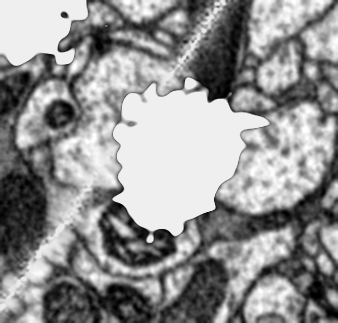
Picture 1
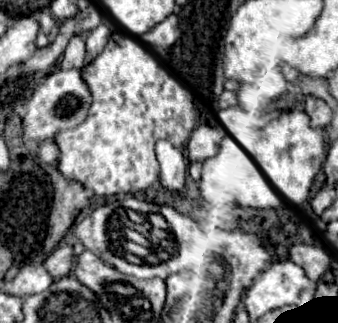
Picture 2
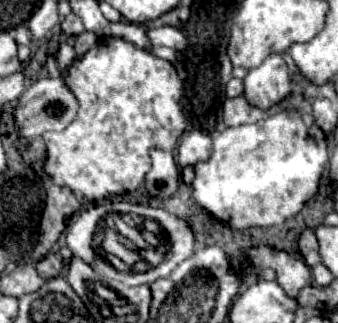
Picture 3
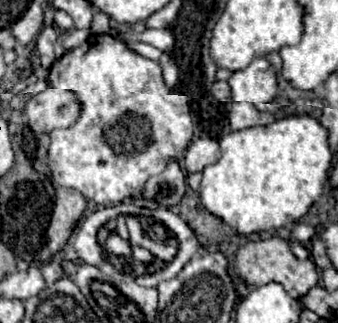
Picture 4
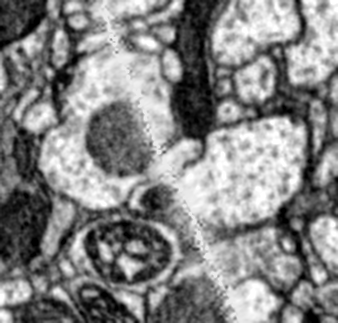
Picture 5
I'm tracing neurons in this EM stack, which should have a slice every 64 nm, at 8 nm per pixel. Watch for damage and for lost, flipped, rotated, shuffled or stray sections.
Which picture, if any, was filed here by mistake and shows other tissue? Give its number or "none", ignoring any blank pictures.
none

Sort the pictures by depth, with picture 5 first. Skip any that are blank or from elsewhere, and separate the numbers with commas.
5, 4, 3, 2, 1

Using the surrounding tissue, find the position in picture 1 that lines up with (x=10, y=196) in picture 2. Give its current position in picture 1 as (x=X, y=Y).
(x=1, y=201)

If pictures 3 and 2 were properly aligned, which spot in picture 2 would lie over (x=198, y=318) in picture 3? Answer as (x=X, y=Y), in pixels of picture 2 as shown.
(x=207, y=304)

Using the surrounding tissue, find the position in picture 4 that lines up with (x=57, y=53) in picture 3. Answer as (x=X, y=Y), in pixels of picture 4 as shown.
(x=47, y=52)

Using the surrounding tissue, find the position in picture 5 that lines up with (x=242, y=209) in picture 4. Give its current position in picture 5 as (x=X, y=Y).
(x=228, y=201)

